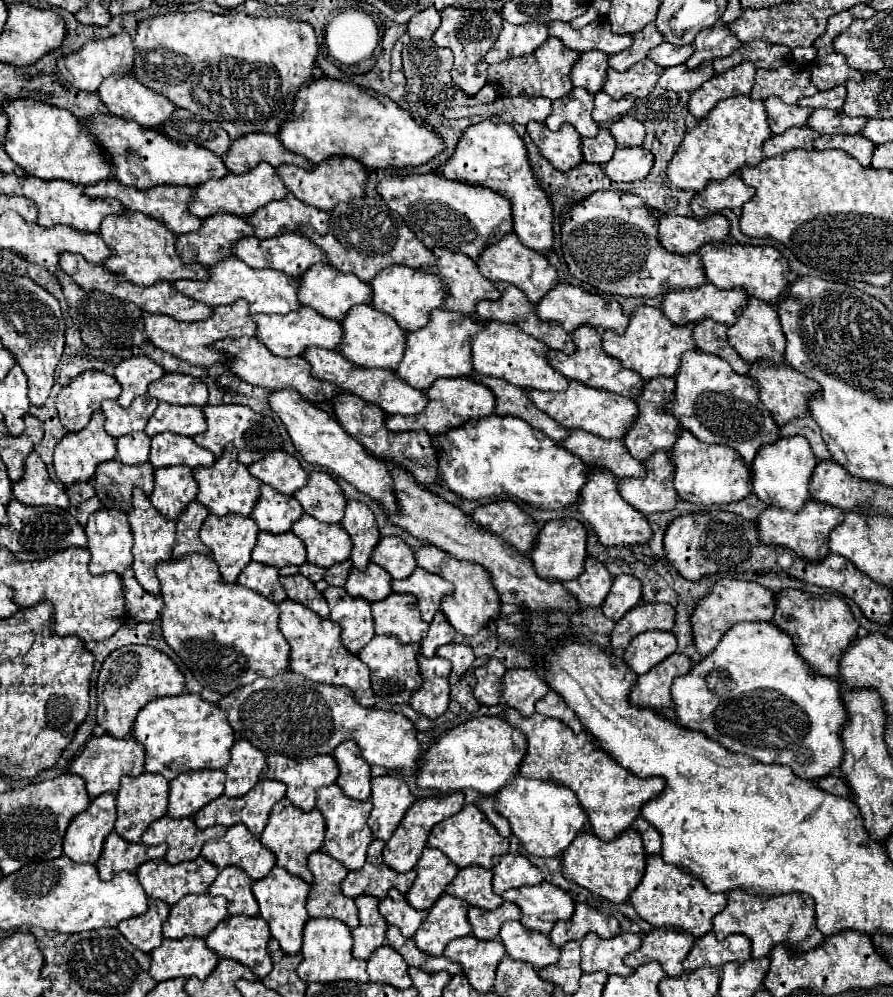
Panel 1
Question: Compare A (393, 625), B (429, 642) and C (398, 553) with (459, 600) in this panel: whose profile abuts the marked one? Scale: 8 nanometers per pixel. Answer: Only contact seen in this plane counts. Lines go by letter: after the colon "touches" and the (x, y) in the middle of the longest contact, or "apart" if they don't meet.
A: apart
B: touches (448, 621)
C: touches (415, 560)

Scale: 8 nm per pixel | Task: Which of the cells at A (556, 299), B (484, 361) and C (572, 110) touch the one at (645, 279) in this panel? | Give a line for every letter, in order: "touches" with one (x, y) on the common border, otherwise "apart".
A: touches (603, 294)
B: apart
C: apart

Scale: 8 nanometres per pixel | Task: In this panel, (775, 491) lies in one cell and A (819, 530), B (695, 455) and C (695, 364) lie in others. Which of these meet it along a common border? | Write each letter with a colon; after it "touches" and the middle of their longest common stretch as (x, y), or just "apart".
A: touches (789, 509)
B: touches (751, 478)
C: touches (762, 446)

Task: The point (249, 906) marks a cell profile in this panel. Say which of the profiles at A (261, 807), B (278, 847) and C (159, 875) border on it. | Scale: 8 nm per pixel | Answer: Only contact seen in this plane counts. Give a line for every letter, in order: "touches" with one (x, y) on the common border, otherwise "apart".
A: apart
B: apart
C: touches (213, 881)

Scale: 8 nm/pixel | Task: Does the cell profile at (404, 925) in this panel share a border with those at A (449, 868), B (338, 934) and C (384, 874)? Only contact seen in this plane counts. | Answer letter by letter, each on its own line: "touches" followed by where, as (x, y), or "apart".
A: touches (412, 906)
B: apart
C: touches (391, 889)

